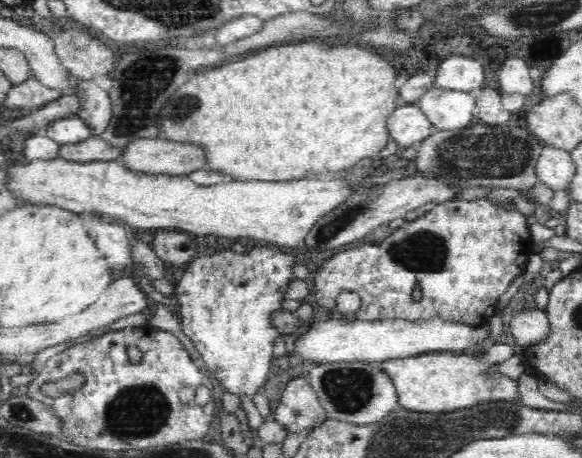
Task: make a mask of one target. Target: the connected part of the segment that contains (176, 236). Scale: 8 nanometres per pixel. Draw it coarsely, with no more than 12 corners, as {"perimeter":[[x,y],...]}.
{"perimeter":[[173,229],[157,230],[149,244],[169,266],[185,265],[198,253]]}

